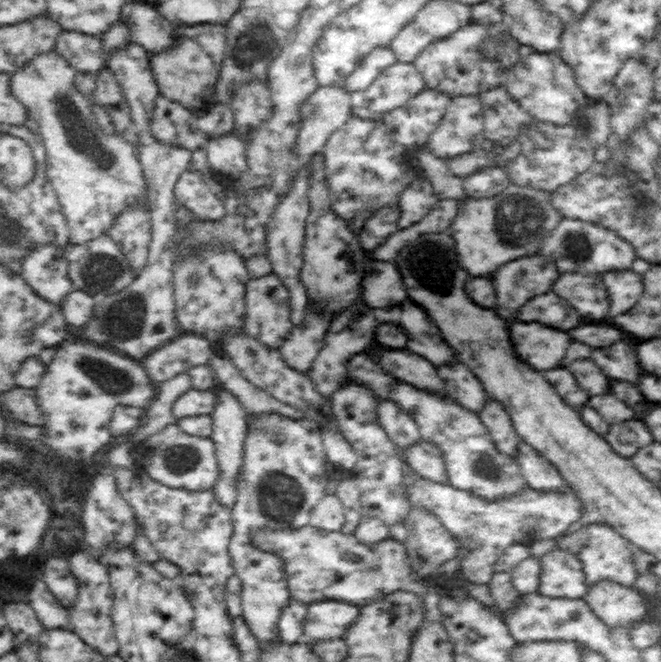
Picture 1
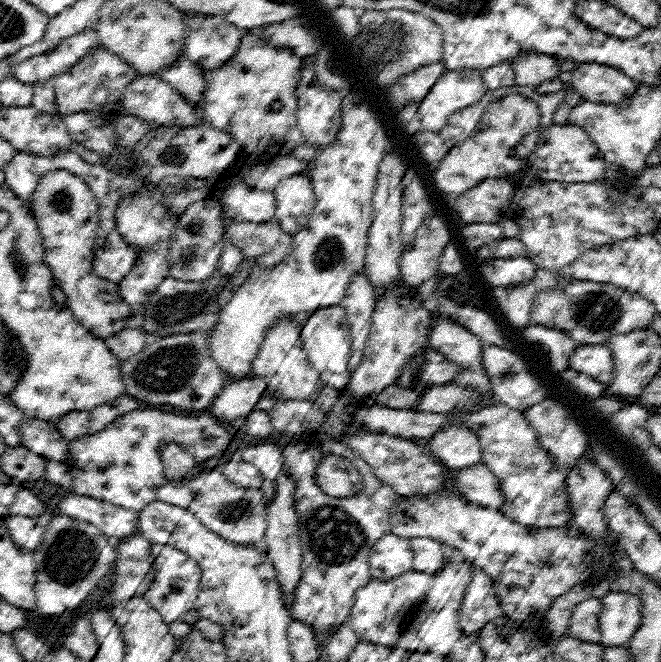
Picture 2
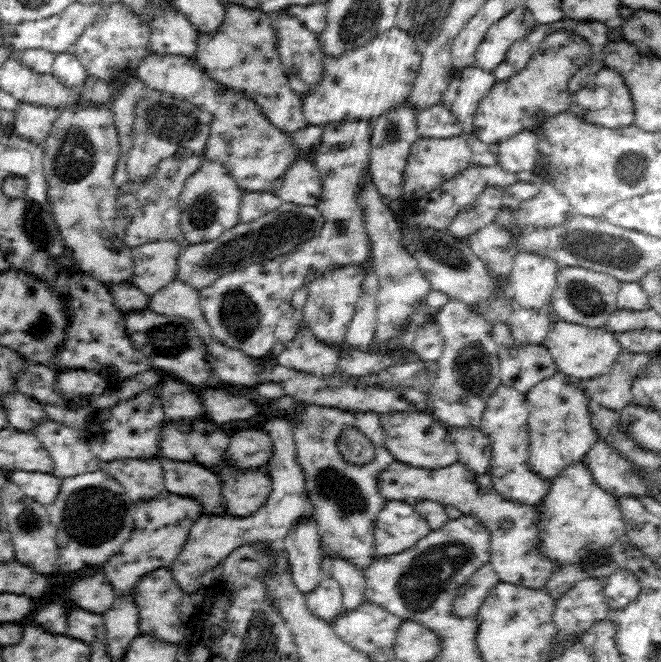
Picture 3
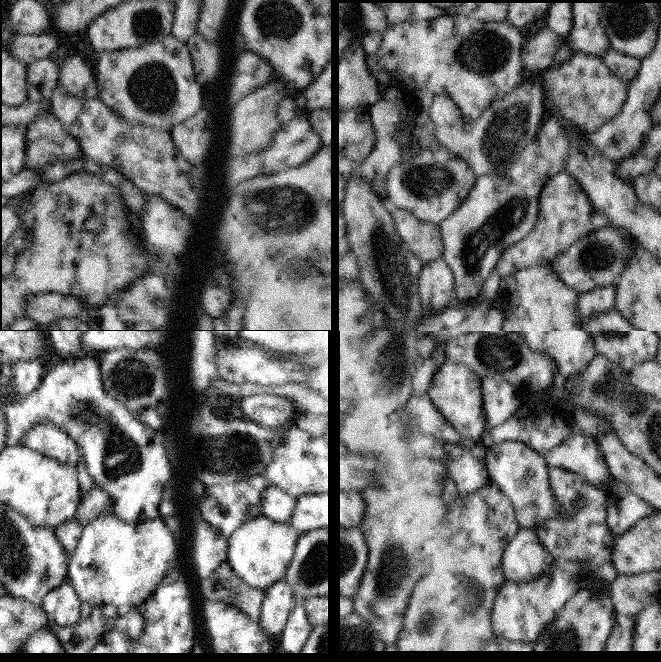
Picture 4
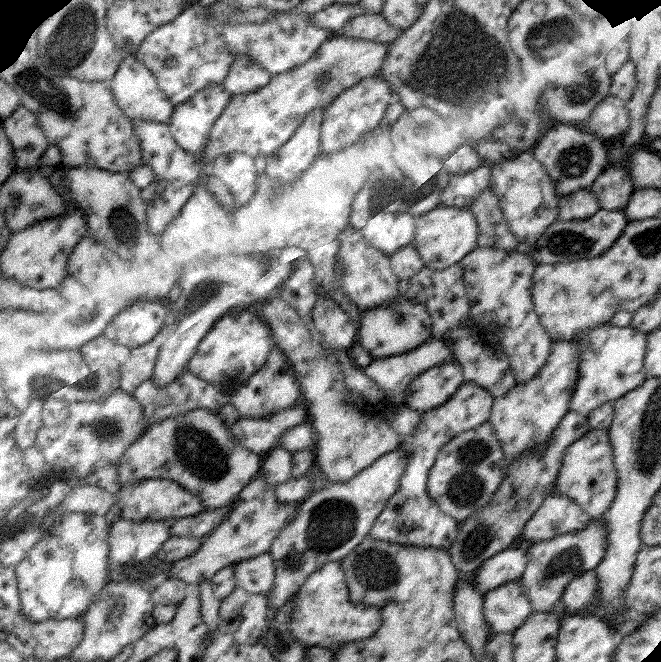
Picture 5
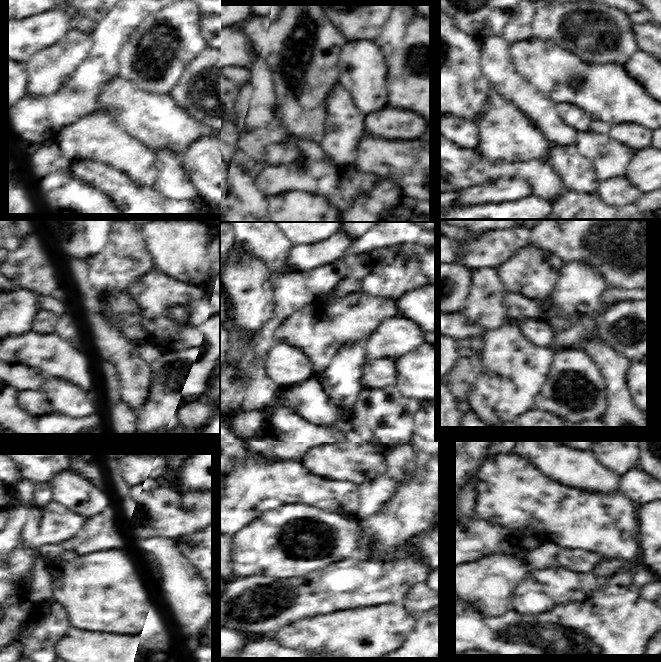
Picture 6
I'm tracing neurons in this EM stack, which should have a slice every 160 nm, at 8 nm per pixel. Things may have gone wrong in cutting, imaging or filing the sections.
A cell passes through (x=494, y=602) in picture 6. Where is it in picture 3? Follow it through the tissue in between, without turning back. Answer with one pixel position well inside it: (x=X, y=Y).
(x=579, y=522)

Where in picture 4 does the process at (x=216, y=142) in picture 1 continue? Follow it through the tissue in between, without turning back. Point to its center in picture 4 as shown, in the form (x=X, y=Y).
(x=435, y=281)

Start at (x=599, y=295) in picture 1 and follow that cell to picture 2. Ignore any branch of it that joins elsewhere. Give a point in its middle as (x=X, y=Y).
(x=596, y=359)

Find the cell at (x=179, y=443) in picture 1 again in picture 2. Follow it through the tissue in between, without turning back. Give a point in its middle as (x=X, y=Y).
(x=241, y=516)

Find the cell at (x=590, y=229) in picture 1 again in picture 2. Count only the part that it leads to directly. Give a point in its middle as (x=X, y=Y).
(x=595, y=313)

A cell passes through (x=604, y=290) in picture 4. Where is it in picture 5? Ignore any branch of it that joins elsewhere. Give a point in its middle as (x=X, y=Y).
(x=25, y=198)

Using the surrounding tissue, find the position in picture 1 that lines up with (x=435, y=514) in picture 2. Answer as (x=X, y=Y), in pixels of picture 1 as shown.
(x=368, y=478)

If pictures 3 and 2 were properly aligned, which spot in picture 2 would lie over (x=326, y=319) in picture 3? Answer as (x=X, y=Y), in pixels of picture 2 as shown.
(x=315, y=355)

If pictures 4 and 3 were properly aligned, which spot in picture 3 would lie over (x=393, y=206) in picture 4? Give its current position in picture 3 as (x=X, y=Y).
(x=229, y=231)

